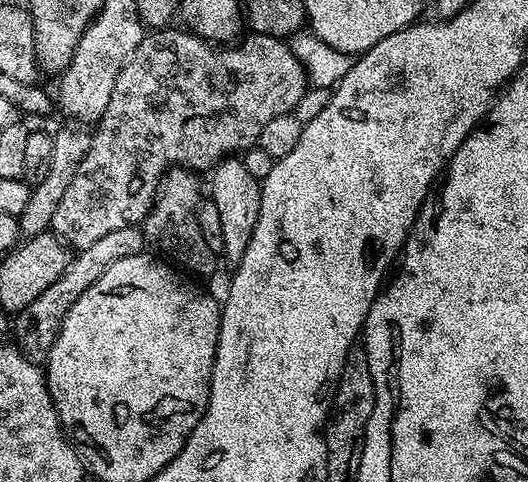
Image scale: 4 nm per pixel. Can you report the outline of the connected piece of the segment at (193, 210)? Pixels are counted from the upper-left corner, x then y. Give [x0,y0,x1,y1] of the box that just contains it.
[140,169,219,275]

